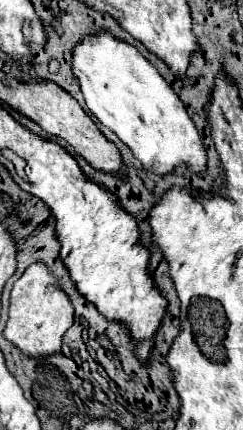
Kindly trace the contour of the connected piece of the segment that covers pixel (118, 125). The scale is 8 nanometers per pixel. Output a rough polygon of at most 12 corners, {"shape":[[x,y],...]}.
{"shape":[[109,32],[75,46],[91,114],[143,168],[207,170],[183,102]]}

